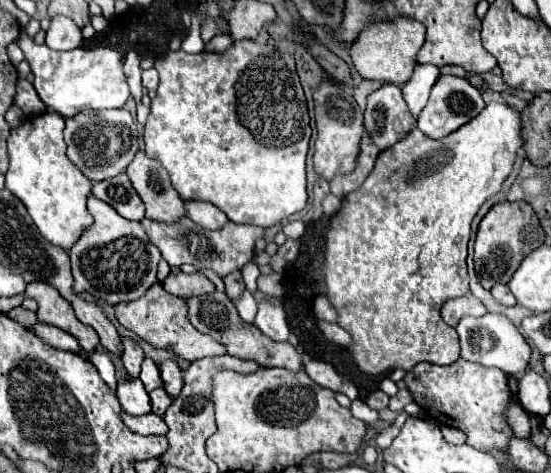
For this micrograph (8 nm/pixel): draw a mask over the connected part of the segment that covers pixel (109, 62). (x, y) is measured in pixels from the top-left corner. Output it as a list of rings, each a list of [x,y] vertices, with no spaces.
[[[25,32],[19,34],[19,46],[25,54],[25,60],[31,66],[35,76],[35,90],[45,106],[65,118],[73,118],[81,110],[107,110],[123,108],[129,100],[129,84],[123,70],[125,54],[117,48],[97,46],[97,48],[75,48],[69,52],[49,50],[45,44],[35,44]]]

